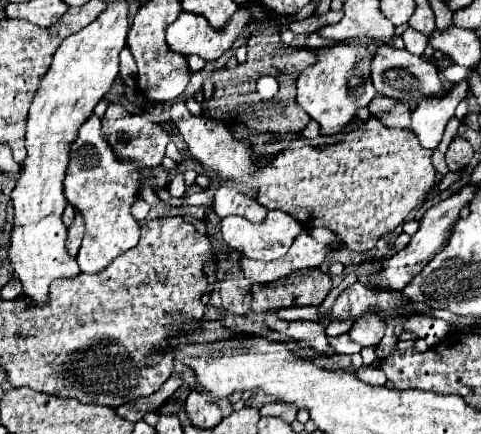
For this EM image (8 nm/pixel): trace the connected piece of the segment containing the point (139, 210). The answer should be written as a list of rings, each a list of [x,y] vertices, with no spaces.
[[[137,200],[133,206],[131,206],[131,214],[133,214],[133,218],[137,220],[137,222],[143,222],[145,220],[145,216],[147,216],[147,212],[149,212],[149,204],[145,202],[145,200]]]

